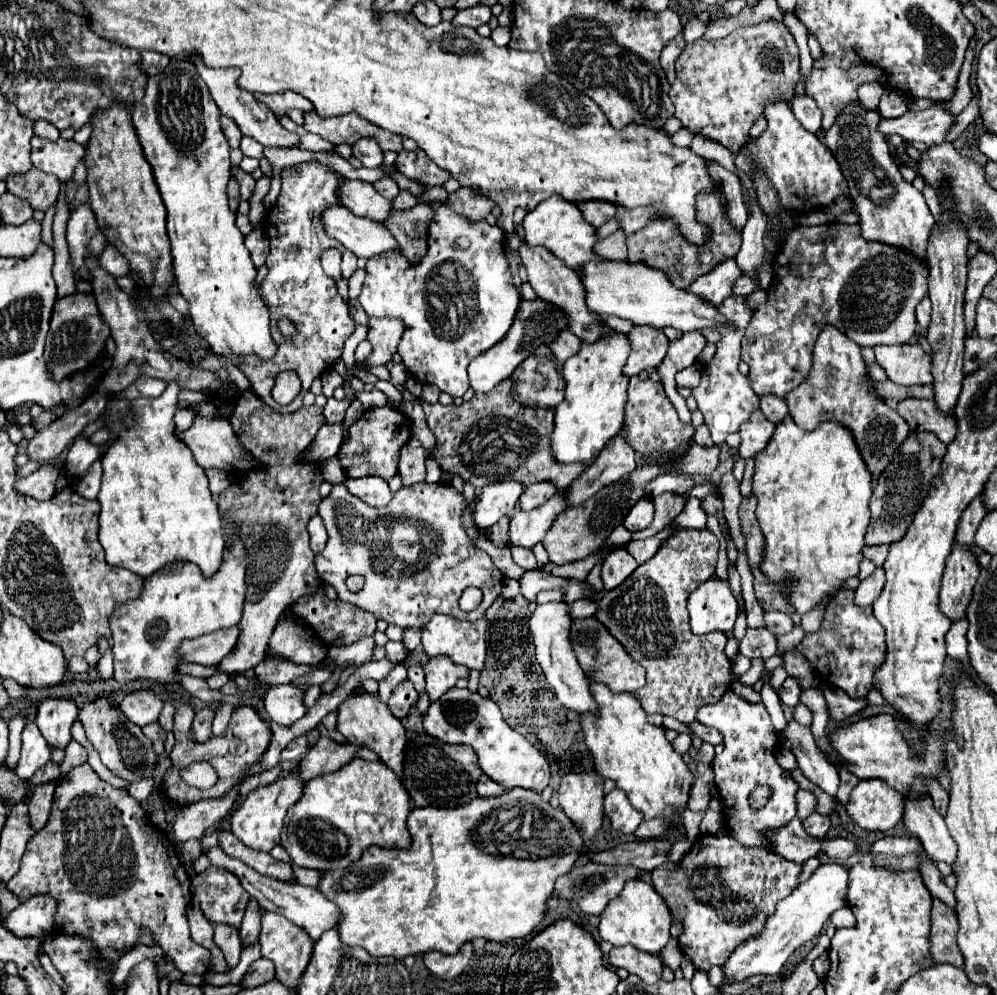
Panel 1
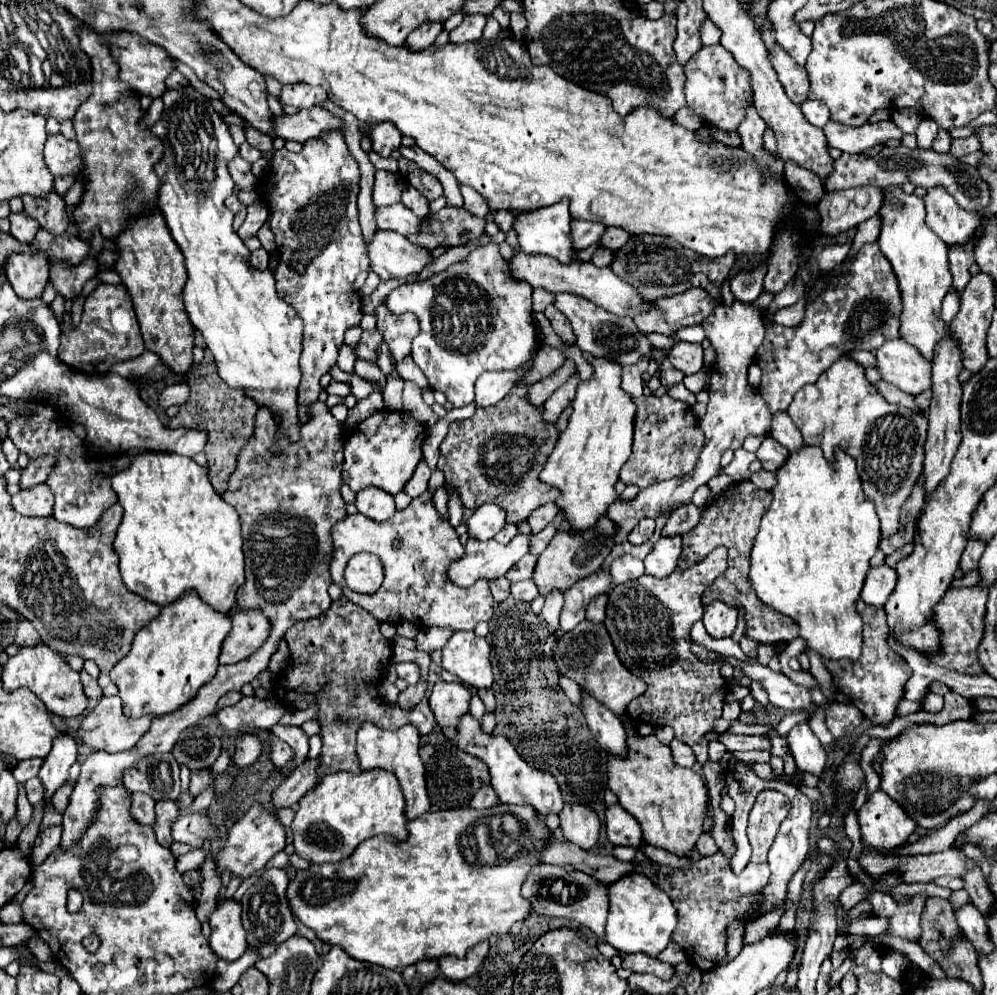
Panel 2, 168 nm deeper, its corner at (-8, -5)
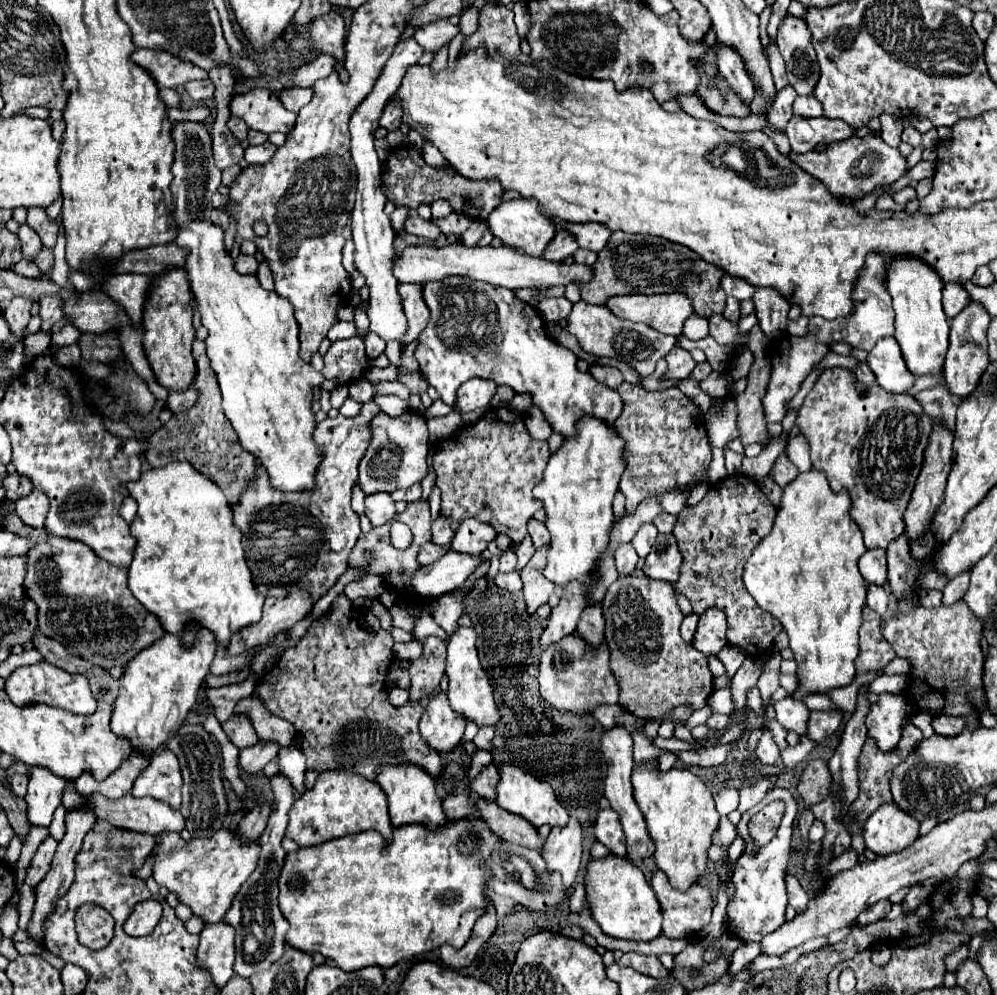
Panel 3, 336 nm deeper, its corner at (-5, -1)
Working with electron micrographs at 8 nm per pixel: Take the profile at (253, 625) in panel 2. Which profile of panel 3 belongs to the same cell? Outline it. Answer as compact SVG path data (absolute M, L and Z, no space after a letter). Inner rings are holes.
M294 590L284 598L268 598L264 604L264 616L258 626L250 626L250 630L242 630L234 642L230 642L228 654L242 654L250 650L250 646L258 646L274 638L280 630L292 628L296 622L306 618L314 606L314 598L308 590Z

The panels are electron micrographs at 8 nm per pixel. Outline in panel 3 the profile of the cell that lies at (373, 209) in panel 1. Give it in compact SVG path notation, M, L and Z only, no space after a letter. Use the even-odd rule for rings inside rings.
M418 216L406 220L406 228L404 228L404 230L410 232L410 234L416 234L416 236L430 238L430 240L436 240L436 238L442 234L440 228L438 228L432 220L422 220L422 218L418 218Z

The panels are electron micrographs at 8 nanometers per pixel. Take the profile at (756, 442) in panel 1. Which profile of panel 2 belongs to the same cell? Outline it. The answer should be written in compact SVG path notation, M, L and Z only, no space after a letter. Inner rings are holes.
M765 436L765 440L761 442L761 446L755 454L757 454L757 458L765 470L775 472L777 466L781 466L781 462L785 462L785 458L789 456L789 450L785 446L781 446L775 438Z

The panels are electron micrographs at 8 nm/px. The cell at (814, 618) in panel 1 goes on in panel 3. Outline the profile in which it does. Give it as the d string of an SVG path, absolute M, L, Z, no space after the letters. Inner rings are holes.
M802 738L800 740L800 744L798 746L794 746L794 748L784 748L782 750L782 762L784 762L784 766L786 768L796 768L806 756L808 756L808 752L814 748L814 742L810 742L810 740L806 740L806 738Z

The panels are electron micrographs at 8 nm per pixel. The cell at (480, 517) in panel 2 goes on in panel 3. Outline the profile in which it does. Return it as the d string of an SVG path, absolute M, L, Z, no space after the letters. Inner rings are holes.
M470 518L462 522L460 528L456 530L452 538L452 550L470 554L470 556L480 556L488 548L488 544L494 540L494 536L496 534L494 530L490 530L490 526Z

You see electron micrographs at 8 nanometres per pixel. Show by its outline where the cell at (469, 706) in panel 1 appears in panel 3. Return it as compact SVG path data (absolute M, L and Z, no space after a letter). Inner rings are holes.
M500 764L500 782L498 782L498 798L496 802L512 812L518 814L522 818L526 818L534 828L540 828L542 824L548 824L550 828L554 826L566 826L570 816L564 810L564 806L556 800L556 794L552 790L552 786L548 782L542 782L538 778L534 778L530 772L514 766L514 764Z

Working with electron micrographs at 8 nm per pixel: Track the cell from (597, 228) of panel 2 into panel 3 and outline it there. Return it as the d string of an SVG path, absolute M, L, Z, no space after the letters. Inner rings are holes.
M556 232L554 240L546 246L546 250L542 252L542 258L550 260L550 262L562 262L568 256L572 256L578 250L578 246L574 246L574 238L570 238L570 234L562 234Z

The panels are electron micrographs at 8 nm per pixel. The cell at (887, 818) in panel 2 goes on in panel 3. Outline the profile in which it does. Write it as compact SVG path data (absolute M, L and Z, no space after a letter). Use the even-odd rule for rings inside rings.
M886 804L880 806L864 826L864 840L866 848L872 850L876 856L886 856L892 852L902 852L904 848L912 846L918 838L920 822L902 814L898 806Z

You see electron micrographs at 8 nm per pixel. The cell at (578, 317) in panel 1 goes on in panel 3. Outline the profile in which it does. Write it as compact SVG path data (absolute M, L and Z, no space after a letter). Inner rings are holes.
M584 300L576 302L570 316L568 316L568 332L574 334L582 346L584 352L592 356L606 356L606 358L616 358L626 364L630 364L640 376L650 376L656 370L656 362L664 358L676 344L674 336L662 334L646 324L636 324L630 320L616 318L606 310L606 306L596 306L588 304Z

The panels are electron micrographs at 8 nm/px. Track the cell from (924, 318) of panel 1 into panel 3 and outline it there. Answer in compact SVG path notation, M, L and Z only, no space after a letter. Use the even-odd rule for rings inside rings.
M946 284L942 292L944 292L942 304L944 304L944 312L946 312L948 318L958 316L968 306L968 302L970 302L970 294L964 290L964 286Z

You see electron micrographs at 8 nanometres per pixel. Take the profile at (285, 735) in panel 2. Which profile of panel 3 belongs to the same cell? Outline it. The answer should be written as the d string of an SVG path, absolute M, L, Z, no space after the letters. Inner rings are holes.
M276 774L272 780L272 790L274 790L274 804L272 804L272 812L268 818L268 826L264 830L264 834L260 836L258 844L260 844L260 858L258 858L258 866L256 870L250 874L250 878L246 880L246 884L242 886L242 890L238 892L238 898L234 898L234 906L230 906L230 910L226 912L224 922L230 924L236 930L236 960L234 960L234 972L242 978L250 978L256 972L264 972L268 970L274 962L280 960L280 956L286 950L284 944L284 936L288 930L288 922L282 918L282 912L278 908L278 874L282 870L282 862L284 862L284 848L280 846L284 834L286 834L286 826L288 826L288 810L294 804L292 798L292 784L286 776ZM254 934L258 938L258 948L252 954L246 954L244 950L244 942L246 936Z

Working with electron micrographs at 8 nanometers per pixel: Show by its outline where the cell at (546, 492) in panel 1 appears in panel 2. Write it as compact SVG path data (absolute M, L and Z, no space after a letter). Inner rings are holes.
M547 504L547 506L539 506L539 508L535 508L533 512L531 512L531 516L529 516L529 526L531 526L531 530L537 534L537 532L541 532L545 526L547 526L547 522L551 522L553 518L555 518L555 514L557 514L559 510L557 510L557 506L555 504Z

